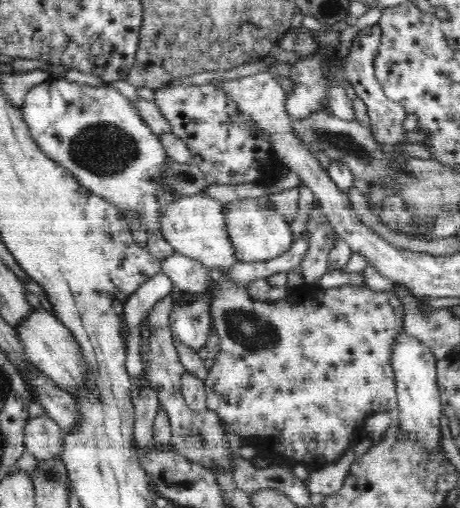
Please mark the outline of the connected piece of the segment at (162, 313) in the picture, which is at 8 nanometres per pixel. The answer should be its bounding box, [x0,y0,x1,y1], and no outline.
[142,295,233,474]

